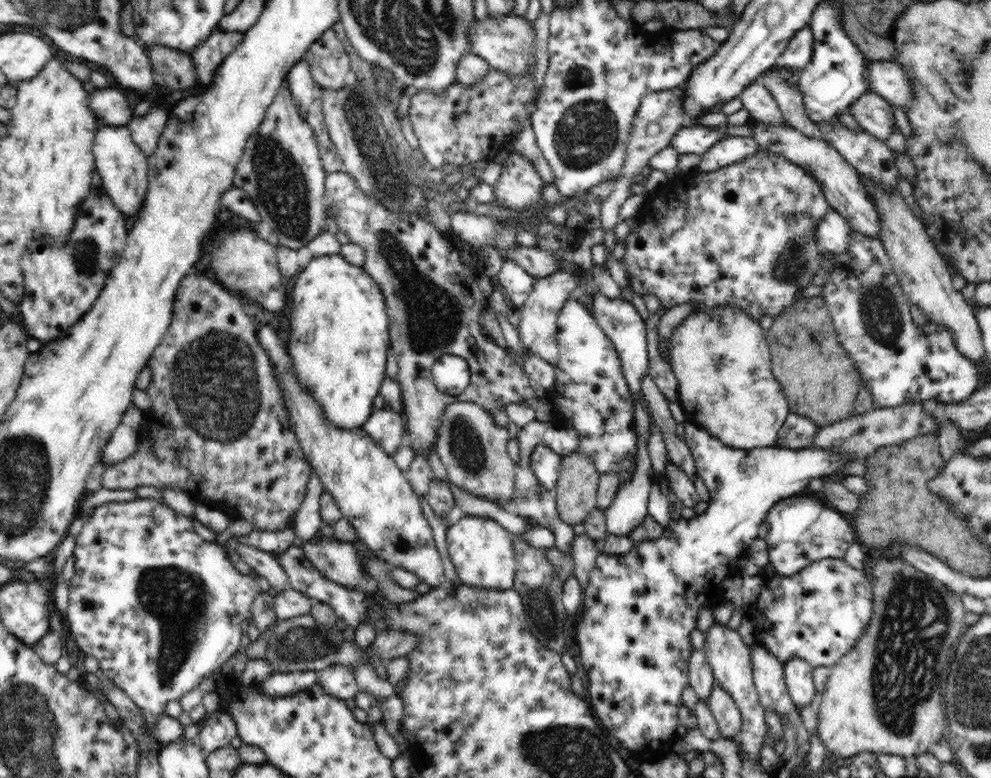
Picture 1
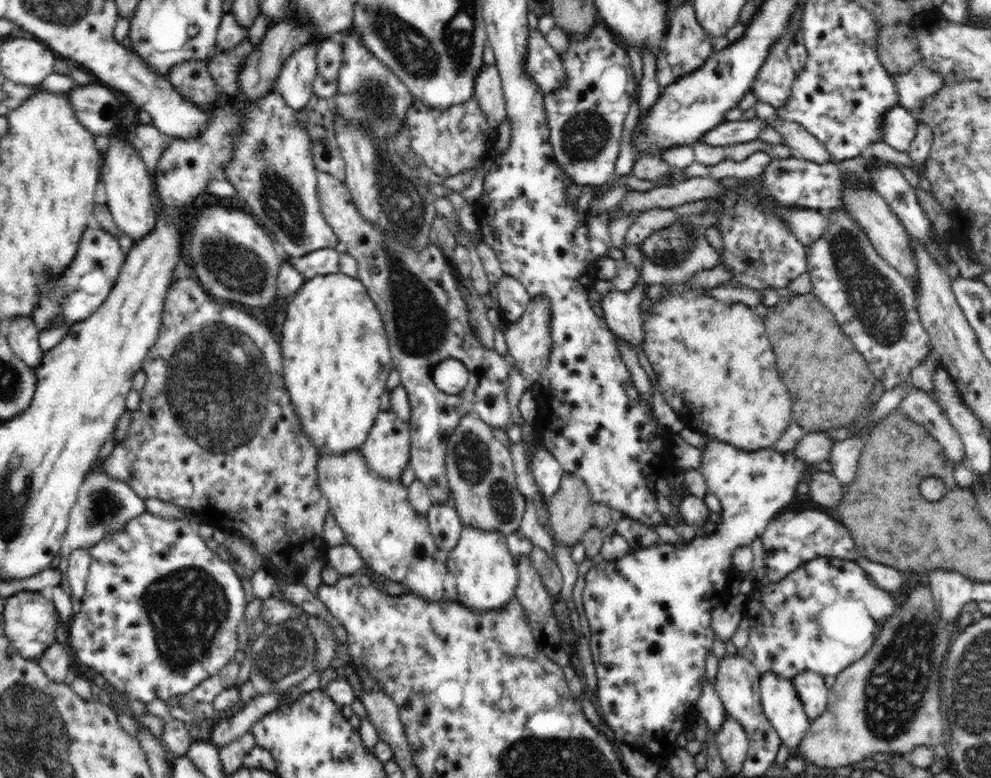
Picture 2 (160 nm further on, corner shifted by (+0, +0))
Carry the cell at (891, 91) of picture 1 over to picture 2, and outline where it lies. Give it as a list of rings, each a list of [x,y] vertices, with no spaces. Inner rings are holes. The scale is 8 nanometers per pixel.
[[[916,64],[906,74],[890,74],[896,86],[898,105],[917,114],[921,102],[929,100],[943,88],[944,77],[924,64]]]

